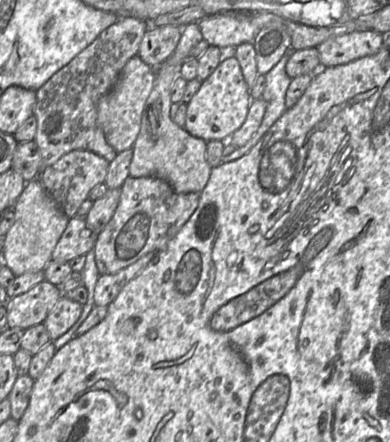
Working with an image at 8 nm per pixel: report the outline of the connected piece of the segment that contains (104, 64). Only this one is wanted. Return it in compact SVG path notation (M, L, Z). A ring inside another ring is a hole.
M120 17L36 91L37 98L33 116L37 120L37 131L34 142L38 146L41 156L40 172L73 150L91 151L108 162L114 160L117 152L107 142L101 127L98 125L97 105L100 98L115 86L126 63L138 55L141 40L149 29L149 24L150 22L136 17Z

